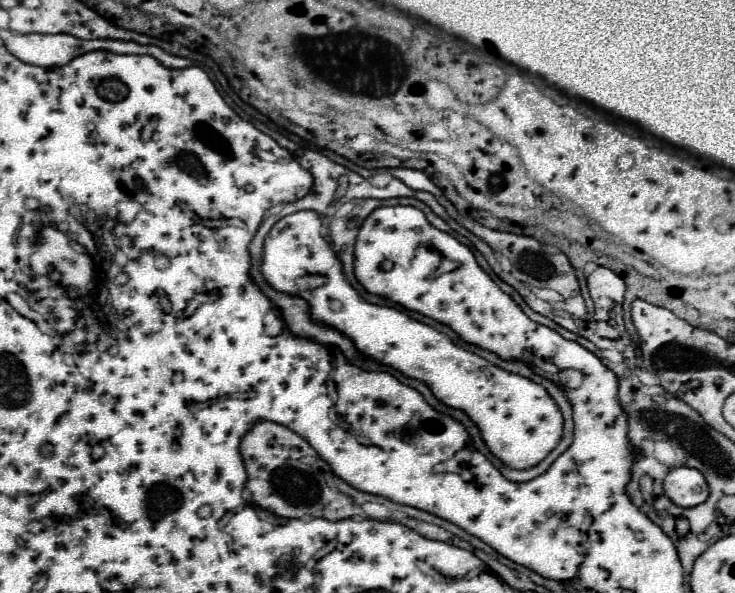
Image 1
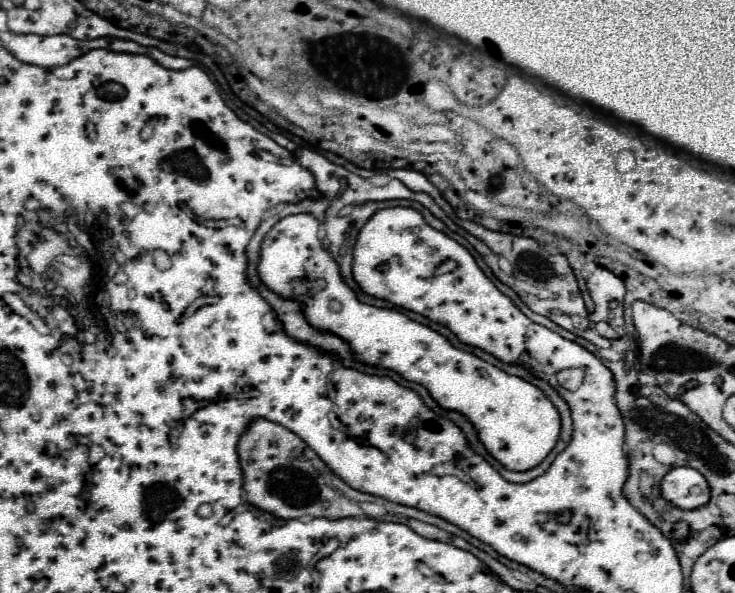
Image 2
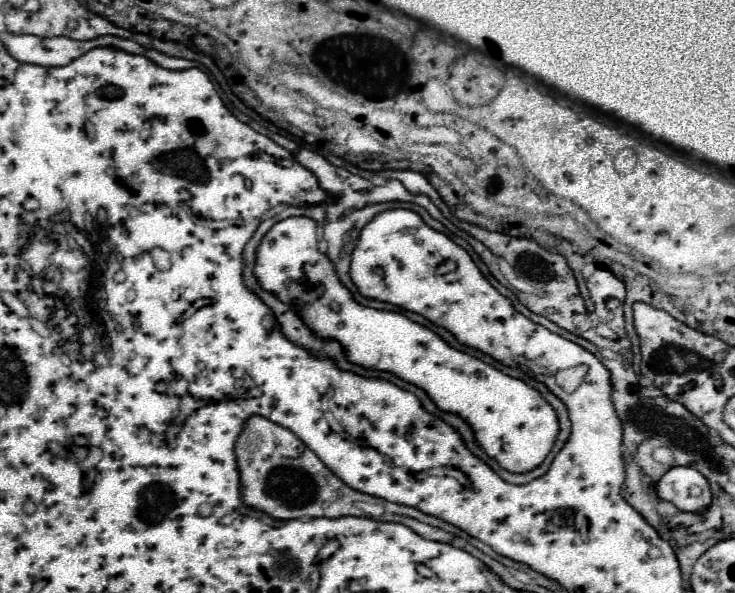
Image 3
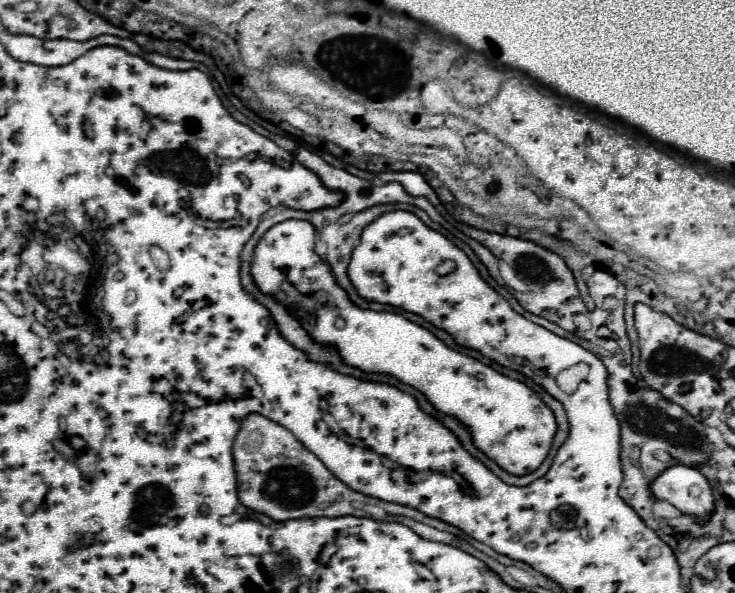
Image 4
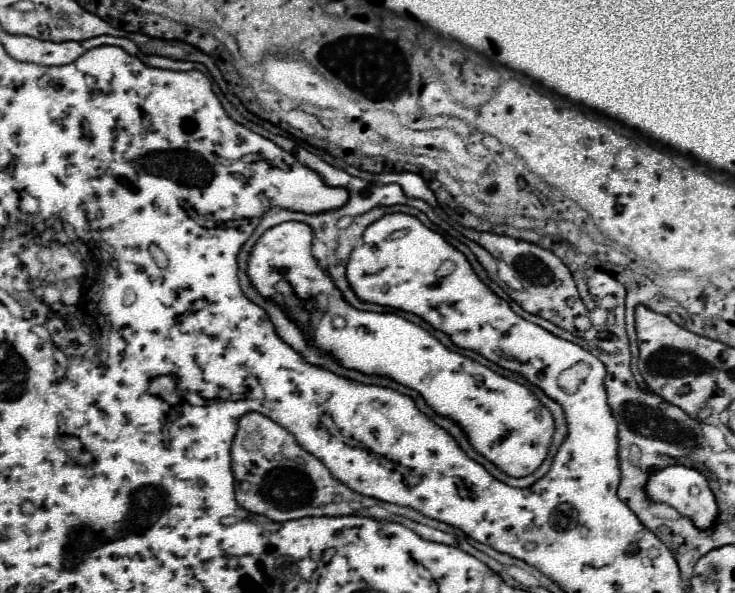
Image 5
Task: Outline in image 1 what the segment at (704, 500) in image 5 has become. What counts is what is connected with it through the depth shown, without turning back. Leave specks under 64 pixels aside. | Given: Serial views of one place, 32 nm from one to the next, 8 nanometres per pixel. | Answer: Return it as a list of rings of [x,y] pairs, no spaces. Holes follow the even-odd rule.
[[[688,466],[670,470],[664,478],[664,490],[666,496],[682,508],[698,506],[708,498],[708,486],[704,476],[698,472],[698,480],[692,480],[692,468]]]

